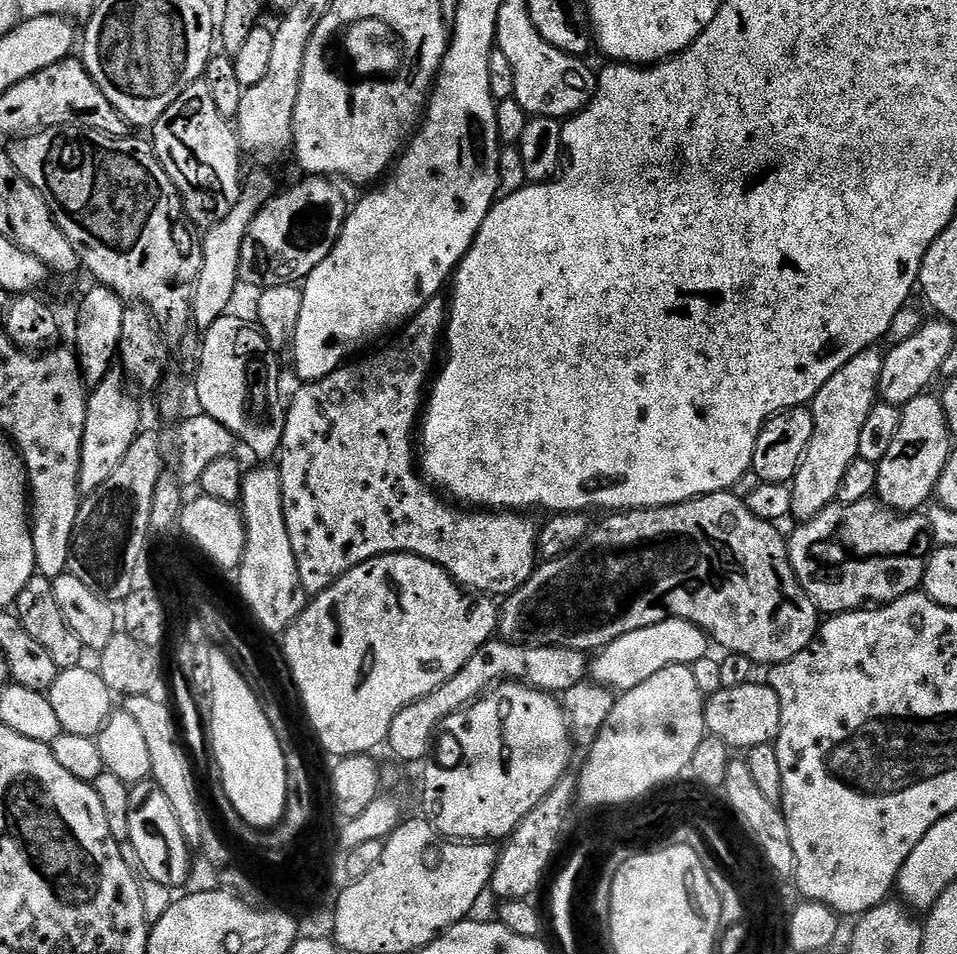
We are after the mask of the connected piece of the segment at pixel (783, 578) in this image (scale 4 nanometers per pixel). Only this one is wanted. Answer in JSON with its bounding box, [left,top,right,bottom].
[499,490,822,666]

